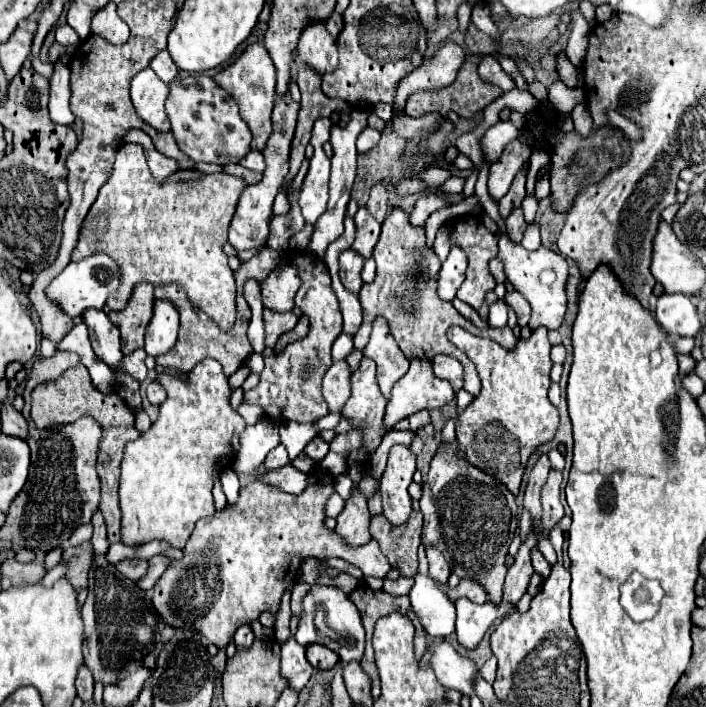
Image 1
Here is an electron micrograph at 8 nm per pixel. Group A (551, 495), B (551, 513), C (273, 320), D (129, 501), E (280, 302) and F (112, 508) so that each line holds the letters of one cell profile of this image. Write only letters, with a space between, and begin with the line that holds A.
A B
C
D
E
F

